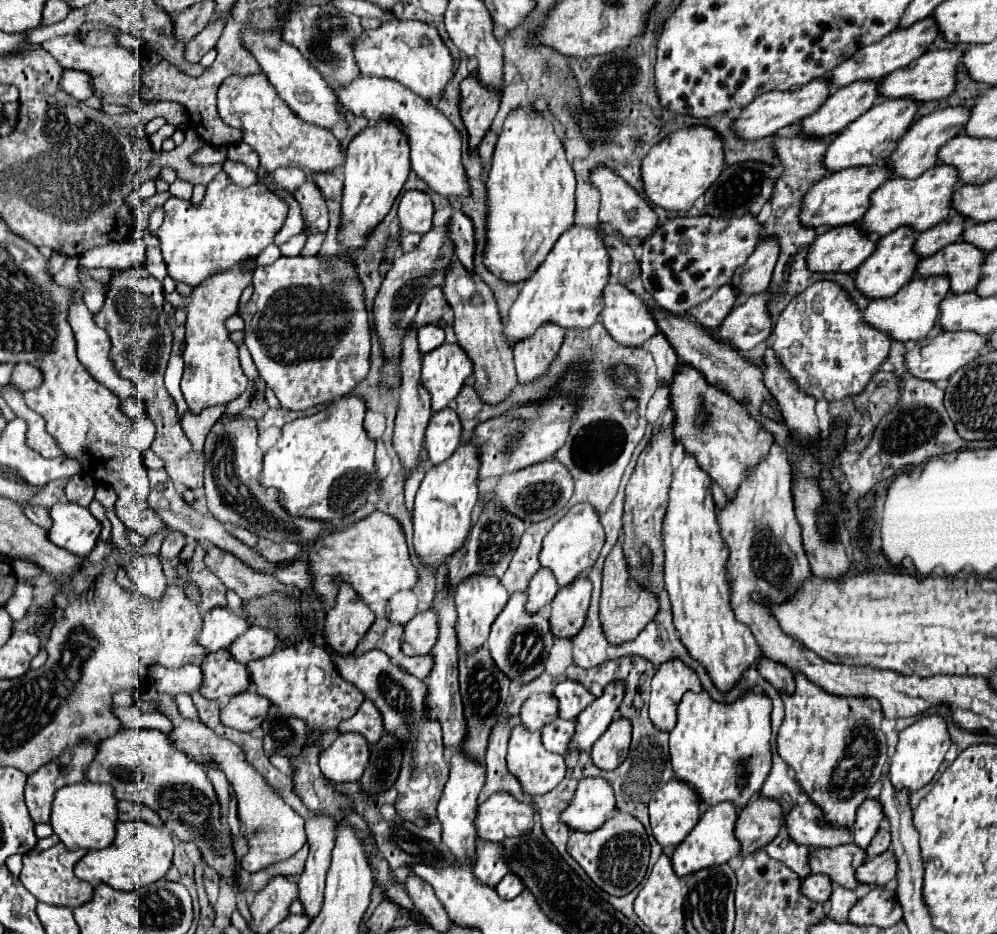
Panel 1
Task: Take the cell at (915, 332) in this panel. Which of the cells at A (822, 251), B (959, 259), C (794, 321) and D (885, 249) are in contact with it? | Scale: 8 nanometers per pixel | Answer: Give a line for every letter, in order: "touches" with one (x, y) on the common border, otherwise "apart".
A: apart
B: touches (936, 276)
C: touches (875, 328)
D: touches (895, 293)

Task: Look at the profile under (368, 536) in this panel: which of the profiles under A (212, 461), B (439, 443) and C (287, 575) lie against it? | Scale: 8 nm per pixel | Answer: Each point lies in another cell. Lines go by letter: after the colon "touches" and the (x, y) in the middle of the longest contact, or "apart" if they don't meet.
A: touches (318, 538)
B: apart
C: touches (309, 570)

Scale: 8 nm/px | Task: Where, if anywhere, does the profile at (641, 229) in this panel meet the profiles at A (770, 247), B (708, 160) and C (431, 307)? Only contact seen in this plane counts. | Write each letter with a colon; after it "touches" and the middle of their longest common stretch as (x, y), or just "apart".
A: apart
B: touches (646, 200)
C: apart

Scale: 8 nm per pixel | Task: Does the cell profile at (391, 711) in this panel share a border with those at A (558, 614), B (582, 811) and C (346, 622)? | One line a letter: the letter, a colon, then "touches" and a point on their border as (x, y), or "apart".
A: apart
B: apart
C: touches (341, 655)

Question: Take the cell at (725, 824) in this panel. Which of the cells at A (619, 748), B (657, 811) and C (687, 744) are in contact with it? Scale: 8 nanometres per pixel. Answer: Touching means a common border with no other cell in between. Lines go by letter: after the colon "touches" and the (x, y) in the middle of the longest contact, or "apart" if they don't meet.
A: apart
B: touches (689, 832)
C: touches (722, 802)

